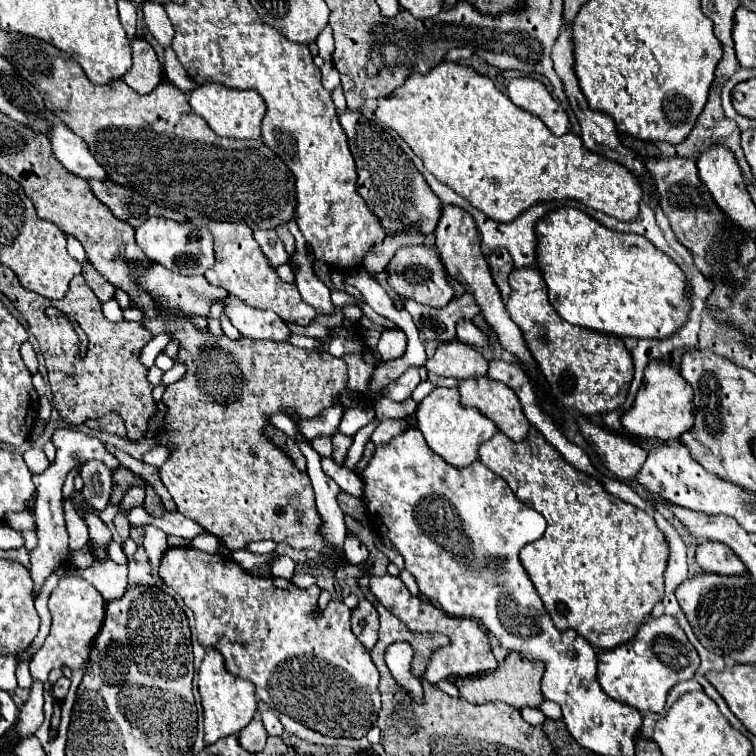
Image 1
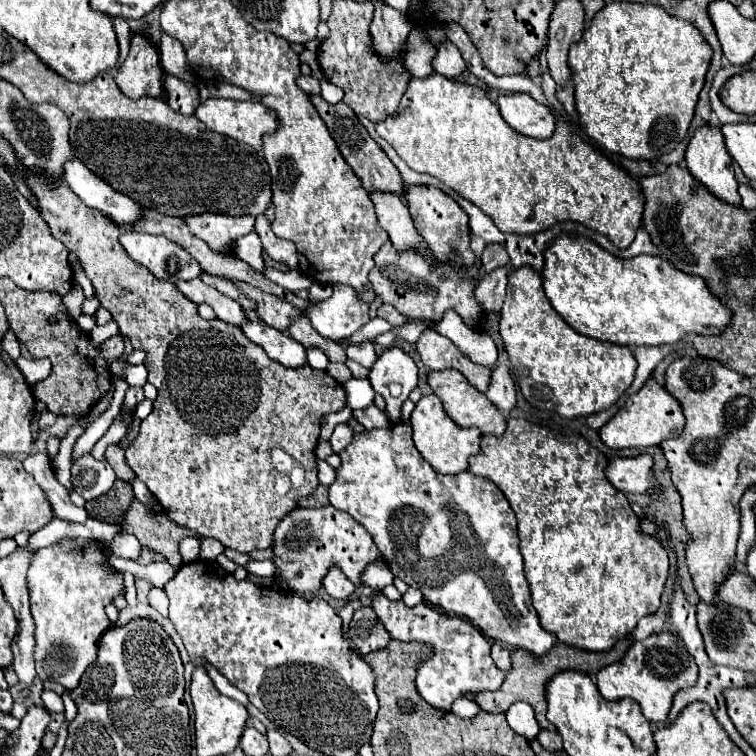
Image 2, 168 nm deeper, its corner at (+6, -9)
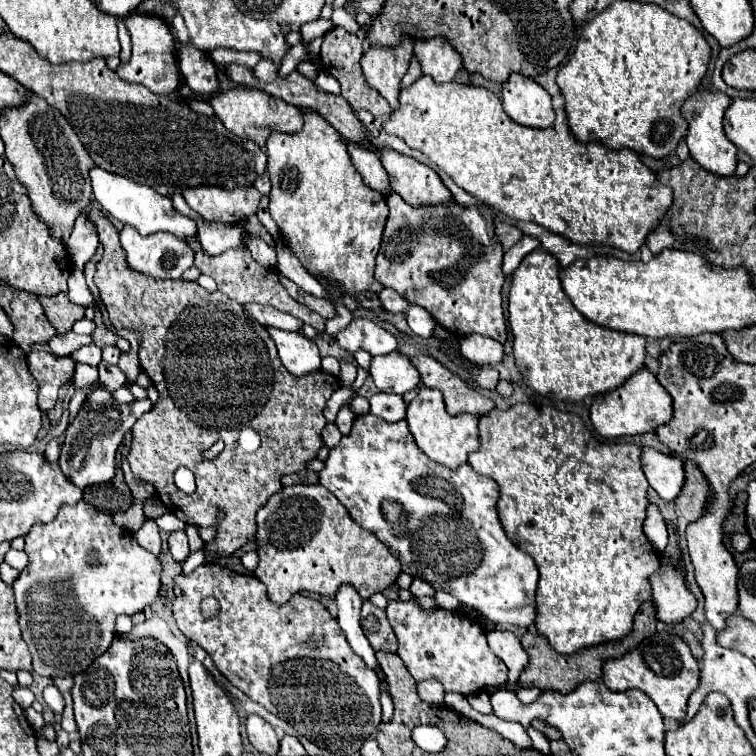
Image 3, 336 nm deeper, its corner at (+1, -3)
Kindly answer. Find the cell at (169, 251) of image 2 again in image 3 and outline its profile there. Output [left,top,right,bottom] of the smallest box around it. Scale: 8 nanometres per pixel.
[120,226,194,280]

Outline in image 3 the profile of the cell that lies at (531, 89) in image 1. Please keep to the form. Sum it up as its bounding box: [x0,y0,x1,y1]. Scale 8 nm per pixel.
[500,72,554,128]

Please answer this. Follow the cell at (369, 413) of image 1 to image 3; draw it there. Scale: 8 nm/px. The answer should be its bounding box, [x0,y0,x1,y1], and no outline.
[370,392,406,422]

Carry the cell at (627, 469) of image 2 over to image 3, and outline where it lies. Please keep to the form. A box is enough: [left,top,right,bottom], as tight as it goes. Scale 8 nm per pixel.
[644,448,684,500]

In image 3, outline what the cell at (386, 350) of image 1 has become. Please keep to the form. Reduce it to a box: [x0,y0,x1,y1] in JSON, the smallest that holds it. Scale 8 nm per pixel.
[370,350,420,396]

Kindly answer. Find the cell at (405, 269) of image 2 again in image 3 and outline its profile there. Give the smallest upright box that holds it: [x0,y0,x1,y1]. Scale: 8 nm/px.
[376,192,506,344]

